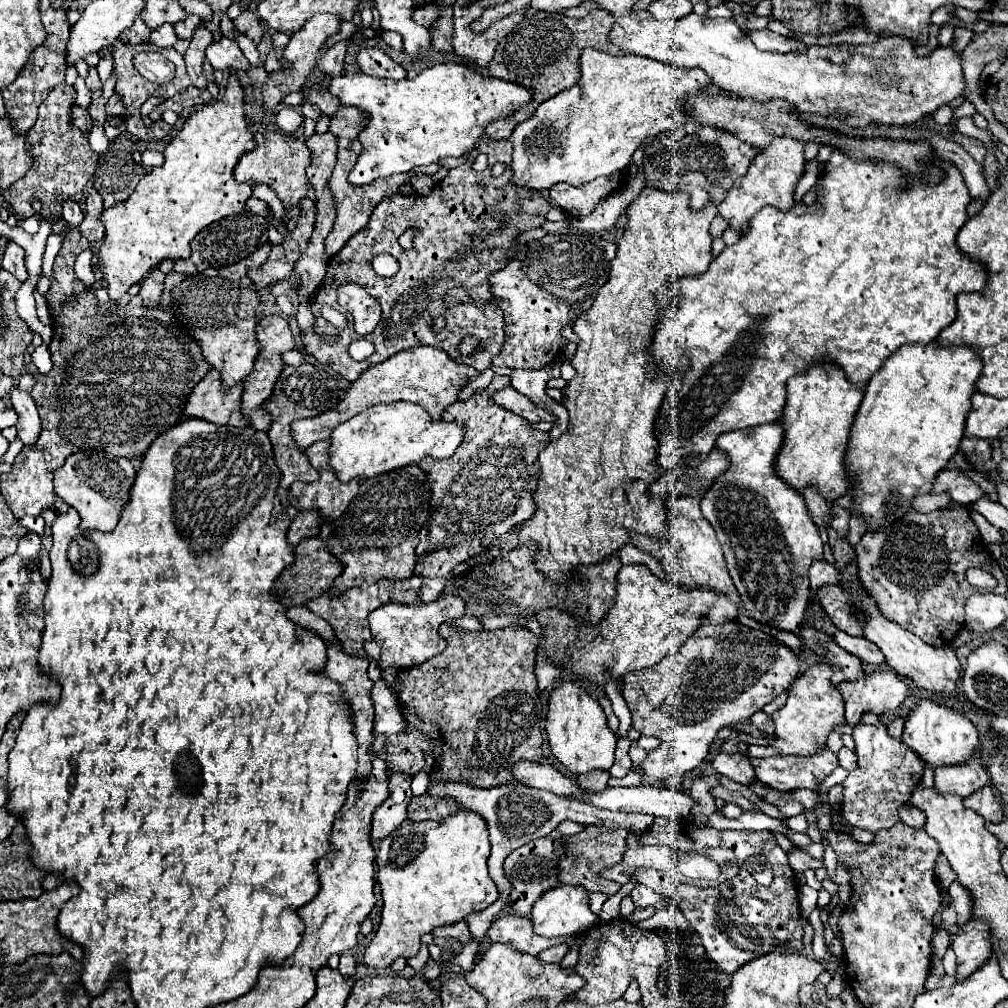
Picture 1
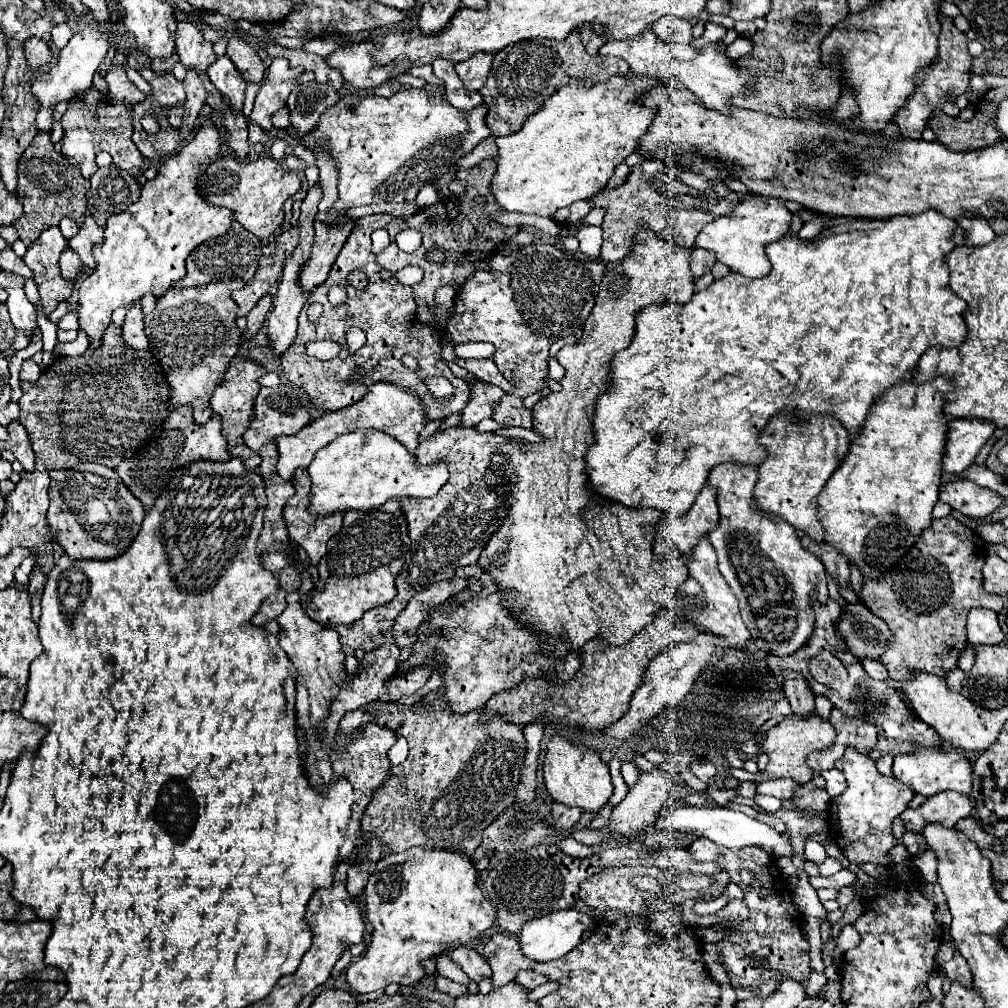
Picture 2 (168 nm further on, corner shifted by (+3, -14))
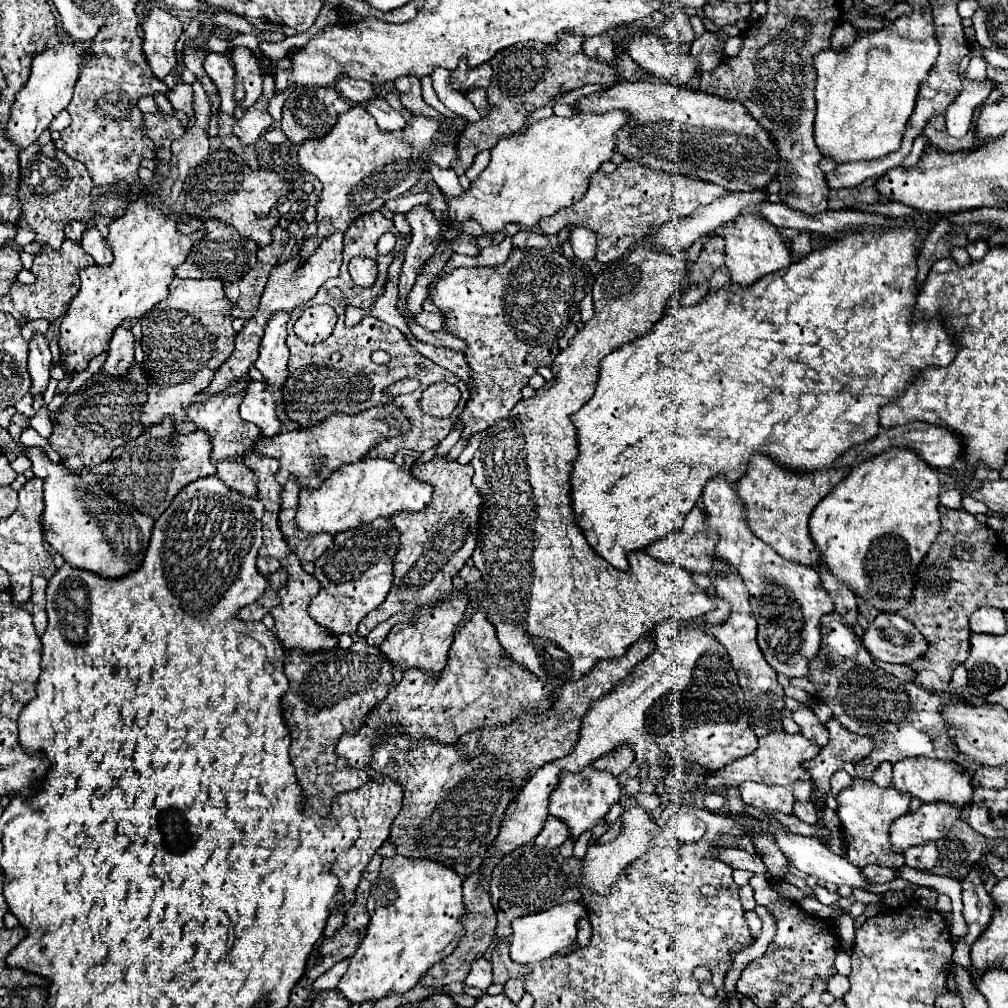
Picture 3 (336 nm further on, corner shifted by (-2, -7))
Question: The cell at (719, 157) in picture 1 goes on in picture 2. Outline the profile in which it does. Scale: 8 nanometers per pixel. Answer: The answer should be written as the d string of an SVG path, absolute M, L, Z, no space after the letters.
M642 160L638 166L630 168L622 186L606 186L602 192L592 196L590 202L594 208L606 210L600 226L604 232L600 262L620 262L632 250L634 236L642 228L674 246L692 248L698 232L708 222L720 216L730 216L732 208L738 204L738 196L724 182L698 182L688 186L680 180L678 168L670 168L660 160Z

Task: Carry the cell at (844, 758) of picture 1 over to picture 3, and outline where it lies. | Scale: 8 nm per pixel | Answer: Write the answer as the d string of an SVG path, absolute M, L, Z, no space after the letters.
M843 769L839 773L833 773L833 779L831 779L831 793L833 795L839 795L841 789L845 789L849 785L851 785L851 777Z

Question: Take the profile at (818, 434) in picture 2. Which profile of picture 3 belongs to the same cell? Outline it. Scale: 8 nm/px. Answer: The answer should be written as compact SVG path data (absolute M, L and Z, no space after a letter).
M755 453L749 459L747 473L739 479L737 493L747 503L747 521L757 537L771 545L781 557L815 567L819 551L811 541L809 517L817 503L847 475L849 469L815 469L815 471L789 471L765 453Z

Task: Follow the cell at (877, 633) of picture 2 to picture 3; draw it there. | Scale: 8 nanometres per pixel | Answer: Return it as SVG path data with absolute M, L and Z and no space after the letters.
M879 613L863 633L863 645L873 659L889 663L909 663L927 649L925 637L903 617Z

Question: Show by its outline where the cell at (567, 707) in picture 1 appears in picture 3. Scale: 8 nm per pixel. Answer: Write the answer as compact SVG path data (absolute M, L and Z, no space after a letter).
M587 765L579 773L567 773L567 771L561 773L559 785L557 785L557 789L553 789L553 793L549 797L549 813L553 817L559 817L561 821L565 821L571 837L577 839L583 831L601 823L601 819L605 817L609 807L619 797L621 797L621 787L619 787L617 777L613 777L607 771L597 771L593 765Z

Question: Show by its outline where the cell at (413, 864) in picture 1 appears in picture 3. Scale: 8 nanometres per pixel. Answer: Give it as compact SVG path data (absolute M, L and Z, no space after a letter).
M403 855L385 857L381 863L379 877L371 885L371 893L367 899L367 909L371 915L369 929L365 939L361 941L355 955L349 959L349 969L341 977L337 989L351 1001L351 1003L365 1003L369 999L381 999L389 991L409 991L419 983L435 963L449 956L457 947L459 939L465 934L461 919L467 911L463 903L463 877L459 877L447 865L439 865L431 859L411 859Z

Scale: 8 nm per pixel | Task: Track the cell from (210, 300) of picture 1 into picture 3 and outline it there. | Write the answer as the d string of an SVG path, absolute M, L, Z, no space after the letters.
M175 277L169 285L169 297L145 313L141 347L145 353L143 367L151 379L149 397L139 419L145 429L159 423L165 415L173 415L181 433L195 431L191 421L187 421L187 407L211 383L215 369L233 353L235 331L231 323L231 301L227 301L219 279L195 281Z

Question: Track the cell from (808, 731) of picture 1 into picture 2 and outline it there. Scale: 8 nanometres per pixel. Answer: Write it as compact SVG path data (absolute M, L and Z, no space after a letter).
M816 712L812 716L808 716L808 718L790 714L778 726L770 728L766 732L766 738L758 746L758 750L770 758L766 770L764 772L756 772L756 774L748 774L742 768L730 768L730 776L734 776L740 782L756 782L756 784L764 782L764 780L776 780L776 778L792 778L798 784L806 784L812 778L810 768L806 768L806 756L810 752L830 748L830 744L834 742L834 736L836 736L834 726L830 722L822 722L822 718Z

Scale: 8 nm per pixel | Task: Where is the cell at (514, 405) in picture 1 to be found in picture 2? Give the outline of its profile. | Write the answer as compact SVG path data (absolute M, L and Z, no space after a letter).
M472 380L472 382L468 382L468 386L470 386L470 400L468 400L466 408L462 410L462 420L460 420L460 426L464 426L464 428L472 428L480 420L490 418L494 404L504 394L502 388L488 384L488 382L484 384L480 380Z

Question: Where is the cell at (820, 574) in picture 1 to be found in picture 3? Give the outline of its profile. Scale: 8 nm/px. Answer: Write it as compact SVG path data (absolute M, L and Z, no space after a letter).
M827 613L821 617L821 649L819 655L813 657L809 661L809 673L807 677L783 677L779 675L777 681L781 685L795 685L805 689L809 695L825 701L831 709L833 709L833 717L845 725L849 731L859 733L859 735L869 735L875 739L875 749L871 751L871 755L861 761L861 769L857 769L859 777L871 777L871 773L877 769L877 765L881 761L891 761L897 763L905 757L931 757L931 759L943 759L943 761L953 761L957 755L957 747L955 743L949 739L947 735L947 727L945 721L941 717L941 707L949 701L961 699L959 695L951 695L951 693L931 693L923 687L917 687L915 683L909 681L899 681L893 675L887 675L883 669L879 669L871 655L867 653L867 649L863 647L863 643L859 641L859 637L853 633L853 629L849 625L843 623L843 617L839 617L839 613Z

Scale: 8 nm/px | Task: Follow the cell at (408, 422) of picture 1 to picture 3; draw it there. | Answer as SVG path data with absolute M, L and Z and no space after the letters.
M361 459L355 463L341 465L331 477L321 481L319 489L301 489L299 493L299 509L297 509L297 525L307 533L339 533L359 523L369 523L375 517L391 517L397 511L421 511L431 503L433 489L413 477L411 467L395 465L393 461L377 459Z

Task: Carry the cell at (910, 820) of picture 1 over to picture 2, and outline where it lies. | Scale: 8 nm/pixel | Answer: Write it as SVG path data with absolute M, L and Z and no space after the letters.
M904 832L902 844L910 852L910 856L918 856L918 854L924 854L928 850L924 836L914 836L914 832Z

